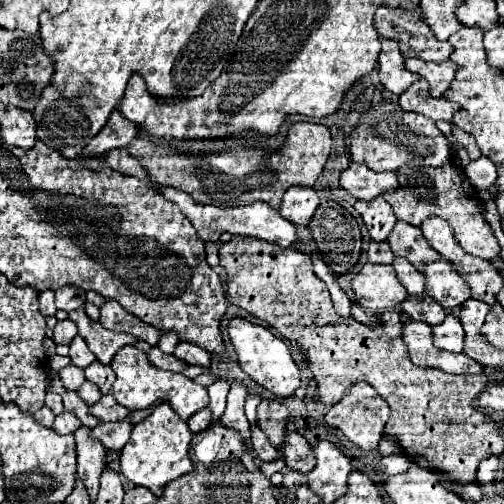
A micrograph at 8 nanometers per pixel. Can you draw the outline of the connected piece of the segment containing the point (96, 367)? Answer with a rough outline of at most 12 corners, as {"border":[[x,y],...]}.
{"border":[[91,363],[85,369],[87,381],[99,387],[101,395],[111,391],[115,381],[109,365]]}

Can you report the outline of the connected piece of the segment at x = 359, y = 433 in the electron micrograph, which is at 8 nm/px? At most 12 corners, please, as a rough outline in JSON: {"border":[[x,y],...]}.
{"border":[[361,381],[327,411],[355,447],[373,451],[387,402]]}

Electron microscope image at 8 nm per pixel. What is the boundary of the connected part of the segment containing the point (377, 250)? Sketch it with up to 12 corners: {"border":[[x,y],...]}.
{"border":[[371,243],[367,255],[371,263],[393,265],[391,249],[383,243]]}

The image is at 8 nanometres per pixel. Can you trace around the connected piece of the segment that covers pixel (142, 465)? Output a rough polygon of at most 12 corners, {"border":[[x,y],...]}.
{"border":[[159,403],[119,457],[133,485],[161,497],[193,471],[187,423]]}

